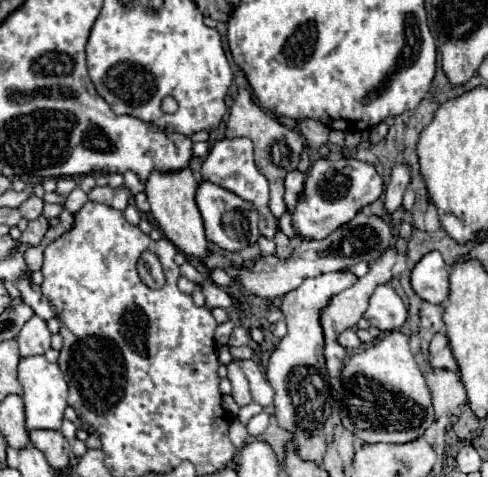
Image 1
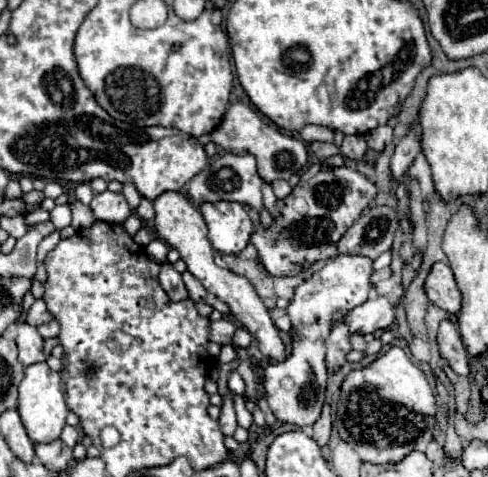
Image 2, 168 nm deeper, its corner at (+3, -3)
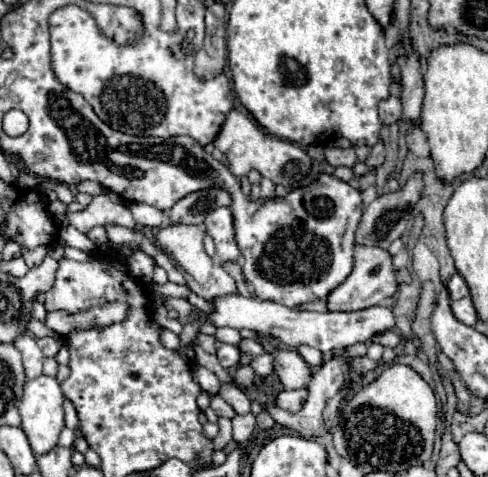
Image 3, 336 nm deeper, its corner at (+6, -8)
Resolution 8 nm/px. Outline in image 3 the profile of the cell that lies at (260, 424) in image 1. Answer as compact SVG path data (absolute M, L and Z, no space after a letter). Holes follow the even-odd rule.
M220 344L216 356L222 366L238 366L240 362L240 352L236 352L236 346L230 346L230 344Z

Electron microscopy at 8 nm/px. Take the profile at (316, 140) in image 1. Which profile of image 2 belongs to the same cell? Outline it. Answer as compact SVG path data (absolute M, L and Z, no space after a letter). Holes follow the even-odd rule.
M313 141L309 143L311 151L319 157L319 159L325 159L325 157L331 157L331 155L337 155L339 153L339 147L335 147L333 143L321 143L321 141Z

